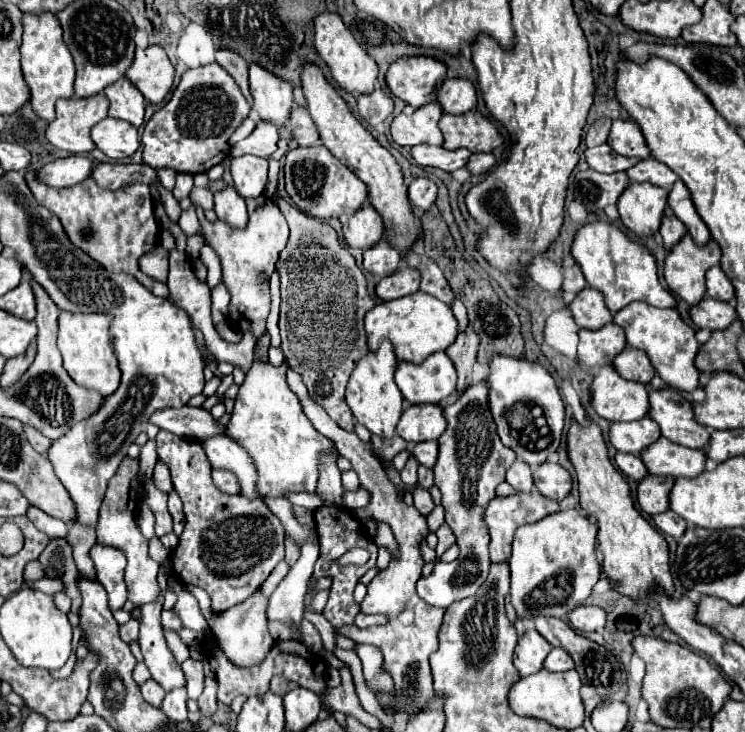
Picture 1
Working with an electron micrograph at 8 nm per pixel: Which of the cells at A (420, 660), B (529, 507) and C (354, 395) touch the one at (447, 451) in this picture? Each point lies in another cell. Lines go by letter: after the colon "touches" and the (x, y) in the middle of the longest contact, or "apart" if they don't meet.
A: touches (425, 600)
B: touches (487, 529)
C: apart

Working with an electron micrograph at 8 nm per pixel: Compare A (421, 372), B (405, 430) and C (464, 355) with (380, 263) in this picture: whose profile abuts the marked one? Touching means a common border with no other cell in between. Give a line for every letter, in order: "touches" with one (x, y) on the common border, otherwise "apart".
A: apart
B: apart
C: apart

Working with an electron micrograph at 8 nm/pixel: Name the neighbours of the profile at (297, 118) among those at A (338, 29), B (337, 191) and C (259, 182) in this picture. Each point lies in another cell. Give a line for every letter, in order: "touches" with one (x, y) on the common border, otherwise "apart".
A: apart
B: touches (306, 145)
C: apart

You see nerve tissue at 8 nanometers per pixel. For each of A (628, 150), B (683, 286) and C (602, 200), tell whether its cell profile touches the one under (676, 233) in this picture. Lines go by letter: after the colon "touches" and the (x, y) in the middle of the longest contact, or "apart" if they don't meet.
A: apart
B: touches (678, 242)
C: apart

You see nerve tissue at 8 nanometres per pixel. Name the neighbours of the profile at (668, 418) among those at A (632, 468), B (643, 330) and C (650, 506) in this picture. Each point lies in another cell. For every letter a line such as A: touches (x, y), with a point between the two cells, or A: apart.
A: apart
B: touches (672, 387)
C: apart

